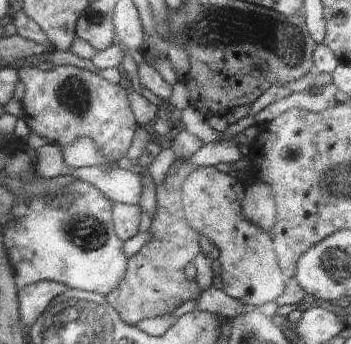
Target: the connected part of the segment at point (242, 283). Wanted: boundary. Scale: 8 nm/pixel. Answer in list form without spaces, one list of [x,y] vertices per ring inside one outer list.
[[[196,166],[183,181],[180,214],[218,247],[224,292],[241,303],[263,305],[283,296],[289,278],[279,265],[273,238],[243,219],[244,196],[245,189],[239,179],[213,166]]]

